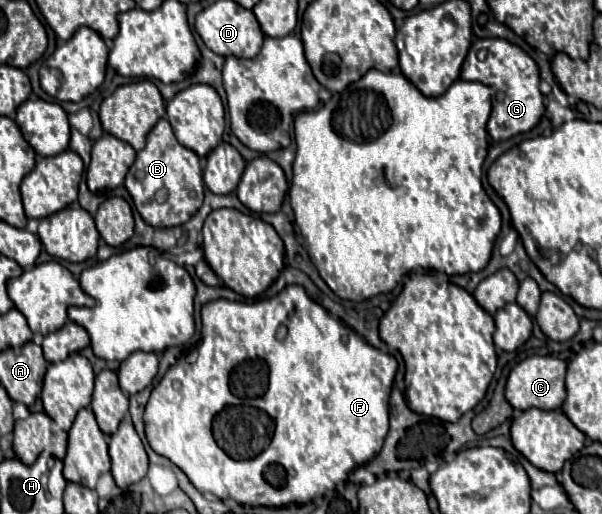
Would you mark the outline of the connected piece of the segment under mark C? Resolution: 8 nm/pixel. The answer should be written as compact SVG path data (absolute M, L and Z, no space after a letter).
M530 356L522 360L508 376L506 382L506 400L516 410L528 410L528 408L540 408L540 410L556 410L562 406L566 398L564 388L564 374L566 374L566 362L558 360L554 356Z

